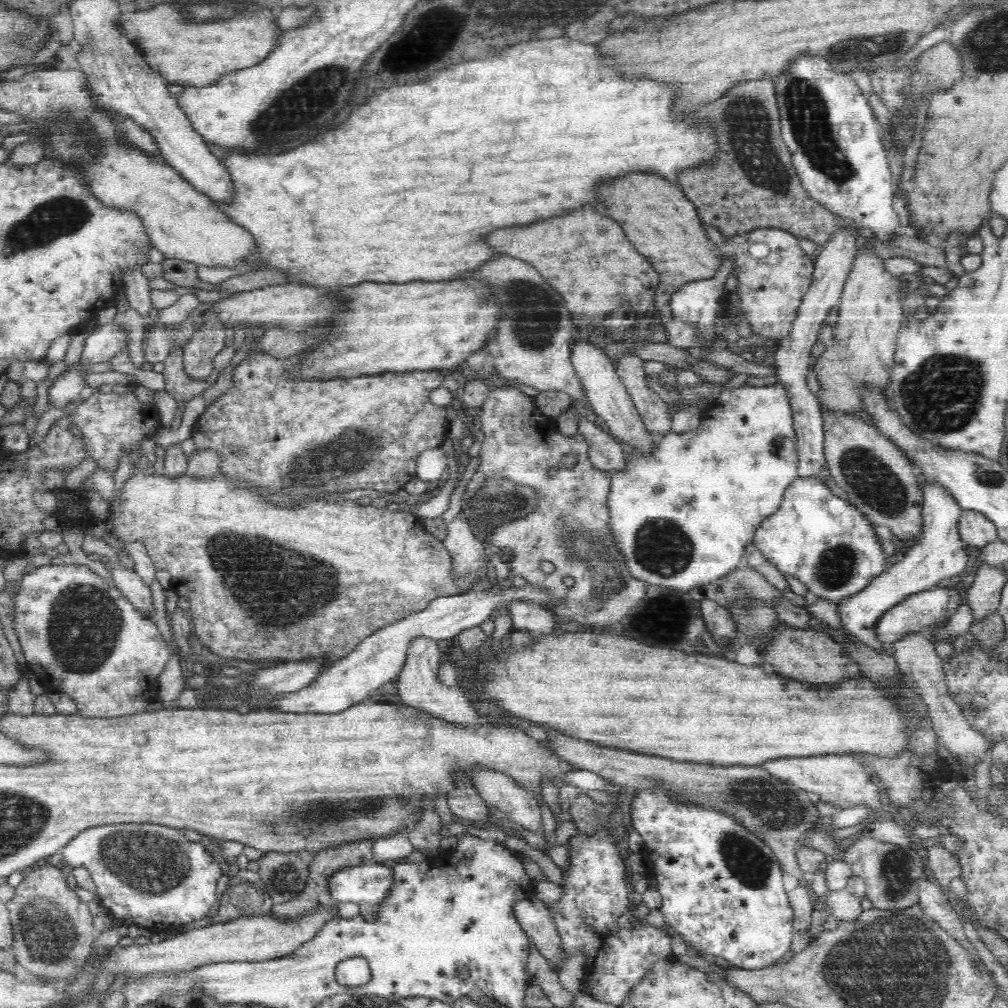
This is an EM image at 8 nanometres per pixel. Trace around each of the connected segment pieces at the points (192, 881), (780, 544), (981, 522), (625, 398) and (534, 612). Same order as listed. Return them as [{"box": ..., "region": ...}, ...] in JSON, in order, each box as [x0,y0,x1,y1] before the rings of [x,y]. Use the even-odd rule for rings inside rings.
[{"box":[61,823,224,932],"region":[[[154,823],[101,824],[84,829],[61,848],[64,868],[73,870],[83,866],[96,885],[96,898],[102,906],[129,924],[142,926],[151,932],[176,930],[178,924],[200,920],[215,906],[216,883],[224,873],[222,866],[206,851],[203,842],[186,839],[184,829]]]},{"box":[752,477,889,604],"region":[[[798,477],[784,492],[779,510],[760,523],[752,543],[762,552],[768,564],[774,564],[785,576],[798,578],[807,592],[840,604],[862,592],[889,565],[884,551],[887,544],[876,534],[875,527],[854,504],[831,493],[821,477]]]},{"box":[959,510,998,550],"region":[[[965,510],[959,518],[959,533],[966,545],[976,546],[979,550],[989,542],[998,540],[995,524],[984,514],[975,510]]]},{"box":[570,340,657,454],"region":[[[584,340],[574,341],[570,354],[574,372],[580,379],[585,396],[587,396],[592,408],[604,420],[605,426],[610,428],[610,432],[618,438],[618,441],[640,450],[642,454],[652,454],[655,452],[657,442],[654,442],[654,438],[650,436],[650,431],[646,432],[645,424],[625,384],[622,384],[614,365],[612,365],[609,351],[609,349],[604,350]]]},{"box":[509,600,556,635],"region":[[[514,600],[509,605],[515,631],[532,632],[534,635],[544,632],[556,632],[555,622],[552,619],[553,611],[530,600]]]}]

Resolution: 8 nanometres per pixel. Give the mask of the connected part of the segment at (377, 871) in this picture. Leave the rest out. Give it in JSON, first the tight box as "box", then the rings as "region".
{"box":[326,862,393,918],"region":[[[376,862],[337,870],[326,882],[333,904],[358,903],[359,914],[372,918],[393,884],[392,869]]]}

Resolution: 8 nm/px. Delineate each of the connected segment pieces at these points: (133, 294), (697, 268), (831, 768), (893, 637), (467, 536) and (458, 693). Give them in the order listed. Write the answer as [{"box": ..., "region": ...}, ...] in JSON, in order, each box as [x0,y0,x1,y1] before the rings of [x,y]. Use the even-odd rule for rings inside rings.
[{"box":[122,270,156,323],"region":[[[128,270],[122,274],[124,282],[124,294],[131,306],[143,317],[144,322],[149,323],[156,313],[151,301],[151,289],[148,278],[138,270]]]},{"box":[600,176,723,306],"region":[[[628,176],[628,180],[616,180],[612,188],[600,188],[600,196],[604,196],[604,208],[608,208],[608,216],[614,218],[620,226],[624,226],[626,240],[630,241],[642,256],[649,259],[653,271],[660,276],[660,281],[653,297],[654,306],[669,304],[670,297],[684,284],[698,280],[708,280],[715,276],[723,256],[719,248],[707,235],[703,220],[694,204],[686,199],[681,189],[673,183],[664,184],[664,180],[656,180],[656,176]]]},{"box":[762,754,885,812],"region":[[[826,754],[826,756],[806,756],[806,758],[778,758],[762,764],[777,779],[789,781],[809,795],[820,796],[822,800],[838,805],[839,808],[853,807],[866,803],[872,812],[885,810],[880,803],[880,785],[874,781],[867,768],[852,754]]]},{"box":[879,588,962,645],"region":[[[932,588],[932,590],[926,590],[926,592],[907,596],[879,621],[879,640],[890,645],[909,635],[930,631],[937,624],[953,617],[960,604],[962,604],[962,594],[956,588]]]},{"box":[444,512,493,574],"region":[[[460,512],[448,524],[448,534],[444,539],[444,547],[452,555],[454,574],[466,574],[466,572],[478,571],[482,568],[493,570],[489,561],[482,559],[489,550],[484,542],[476,537],[476,533],[470,531],[470,522]]]},{"box":[397,638,482,725],"region":[[[416,638],[408,648],[408,658],[401,670],[397,681],[398,698],[404,704],[432,713],[435,717],[443,717],[444,720],[455,722],[457,725],[482,724],[482,717],[470,705],[470,702],[459,686],[446,687],[438,680],[439,665],[443,657],[440,645],[428,638]]]}]

